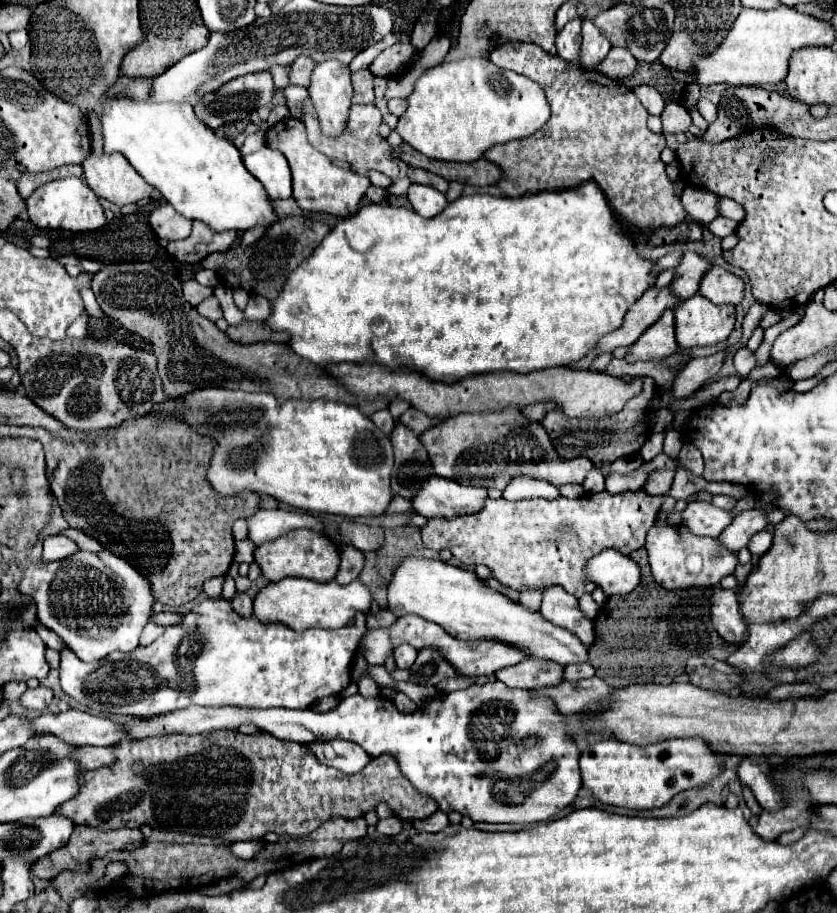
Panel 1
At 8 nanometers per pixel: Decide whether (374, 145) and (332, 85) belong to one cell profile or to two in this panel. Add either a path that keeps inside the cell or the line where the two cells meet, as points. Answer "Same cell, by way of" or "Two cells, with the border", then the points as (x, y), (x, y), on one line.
Two cells, with the border (317, 115), (322, 130), (328, 136), (335, 138), (337, 135), (340, 135), (340, 132), (343, 132), (352, 104)

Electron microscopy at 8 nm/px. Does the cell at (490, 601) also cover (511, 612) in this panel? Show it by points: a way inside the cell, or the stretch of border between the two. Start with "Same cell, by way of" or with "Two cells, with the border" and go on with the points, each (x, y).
Same cell, by way of (501, 610)

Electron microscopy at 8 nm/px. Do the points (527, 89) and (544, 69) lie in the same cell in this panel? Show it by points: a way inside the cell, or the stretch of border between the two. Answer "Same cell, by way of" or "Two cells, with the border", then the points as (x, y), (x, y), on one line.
Two cells, with the border (550, 106), (545, 90), (539, 83), (526, 75), (508, 70)

